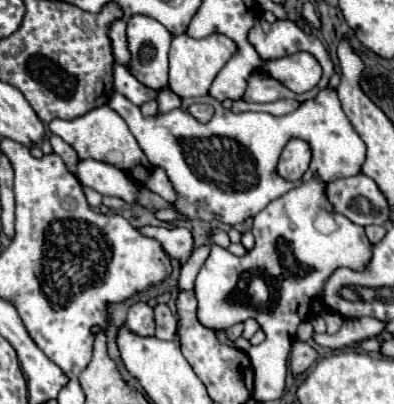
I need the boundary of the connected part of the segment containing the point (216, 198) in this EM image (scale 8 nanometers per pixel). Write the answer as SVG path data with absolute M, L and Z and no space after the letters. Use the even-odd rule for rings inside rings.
M334 89L318 93L314 99L304 101L294 113L282 117L274 117L270 113L234 113L232 109L224 109L210 95L182 99L180 109L172 109L156 117L142 117L140 107L130 103L120 93L114 93L108 105L124 117L148 161L168 175L176 191L176 201L172 205L178 213L186 215L188 221L218 219L228 225L244 223L248 217L262 211L270 201L314 177L328 183L340 177L358 175L366 157L366 145L342 113ZM194 101L212 103L214 117L208 123L198 123L186 113L186 107ZM292 137L306 139L314 153L310 169L298 183L290 183L278 173L282 147Z

